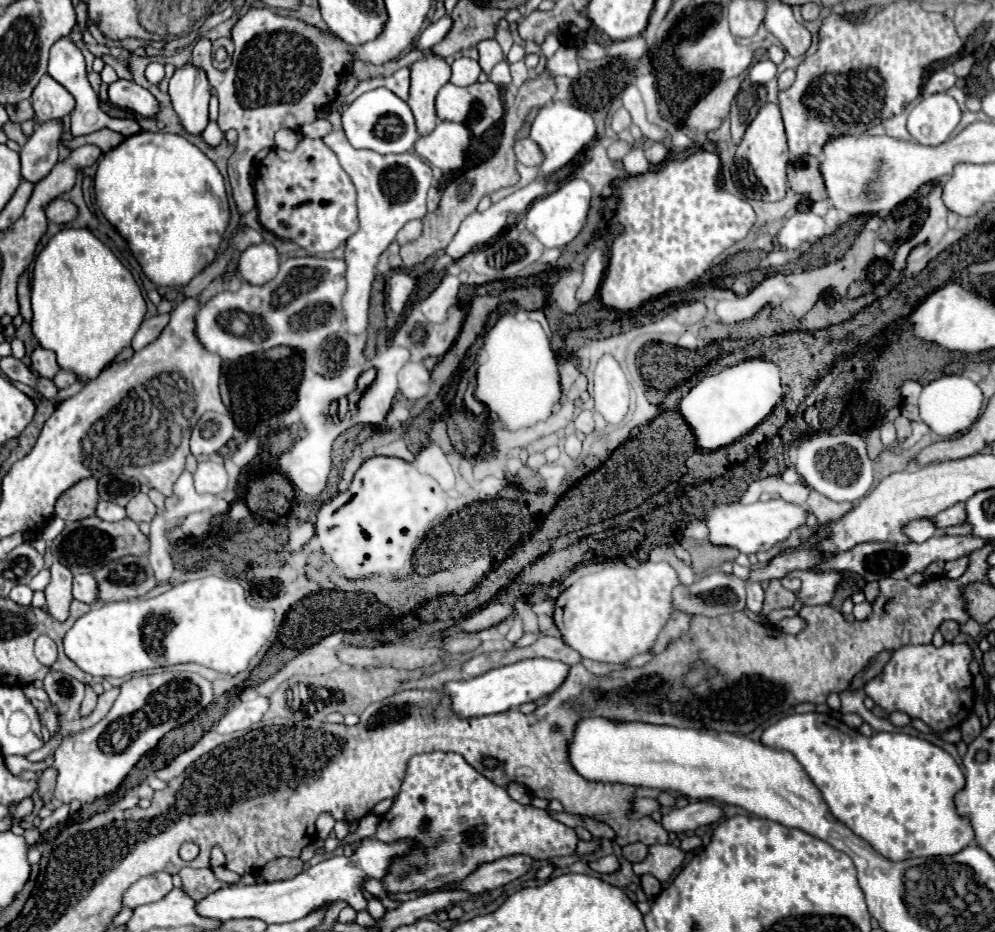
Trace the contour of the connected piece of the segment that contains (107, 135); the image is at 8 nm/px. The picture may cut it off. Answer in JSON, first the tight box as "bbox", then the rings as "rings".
{"bbox":[64,129,122,153],"rings":[[[100,129],[100,131],[94,131],[90,135],[82,135],[82,137],[72,137],[72,139],[66,139],[64,143],[70,147],[70,149],[76,149],[76,147],[82,147],[82,145],[96,145],[100,147],[104,153],[114,149],[116,145],[122,143],[122,135],[112,131],[112,129]]]}

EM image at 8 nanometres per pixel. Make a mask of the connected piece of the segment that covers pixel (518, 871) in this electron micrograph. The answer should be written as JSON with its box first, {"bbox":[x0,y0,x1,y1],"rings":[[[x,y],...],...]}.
{"bbox":[444,855,534,893],"rings":[[[512,855],[512,857],[502,857],[494,863],[480,865],[472,875],[468,875],[462,883],[458,885],[446,885],[444,889],[466,889],[472,893],[482,893],[488,889],[502,887],[522,875],[526,875],[532,869],[534,859],[528,855]]]}

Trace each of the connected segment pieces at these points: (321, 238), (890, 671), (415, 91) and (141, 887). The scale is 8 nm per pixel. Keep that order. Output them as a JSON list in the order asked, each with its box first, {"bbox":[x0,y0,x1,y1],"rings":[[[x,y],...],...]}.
[{"bbox":[254,137,358,255],"rings":[[[302,137],[294,151],[270,149],[260,161],[254,193],[262,227],[298,243],[310,255],[336,251],[358,229],[354,185],[322,139]]]},{"bbox":[866,643,974,733],"rings":[[[944,643],[942,647],[904,645],[896,649],[882,673],[866,683],[866,695],[888,713],[902,711],[922,719],[934,733],[946,733],[968,719],[974,705],[970,663],[974,659],[968,643]]]},{"bbox":[408,51,450,135],"rings":[[[424,51],[424,59],[412,65],[412,83],[408,105],[416,117],[418,135],[432,133],[438,125],[436,117],[436,93],[450,81],[450,67],[444,59]]]},{"bbox":[124,873,174,907],"rings":[[[154,873],[154,875],[142,877],[124,893],[124,907],[156,903],[156,901],[164,899],[172,889],[174,889],[174,885],[172,885],[170,873]]]}]

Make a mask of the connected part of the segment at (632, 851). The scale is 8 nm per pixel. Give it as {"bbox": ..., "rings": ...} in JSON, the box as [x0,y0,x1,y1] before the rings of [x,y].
{"bbox":[622,843,648,863],"rings":[[[632,843],[632,845],[622,847],[622,857],[626,861],[632,861],[632,863],[642,861],[646,857],[646,853],[648,853],[648,847],[644,843]]]}

